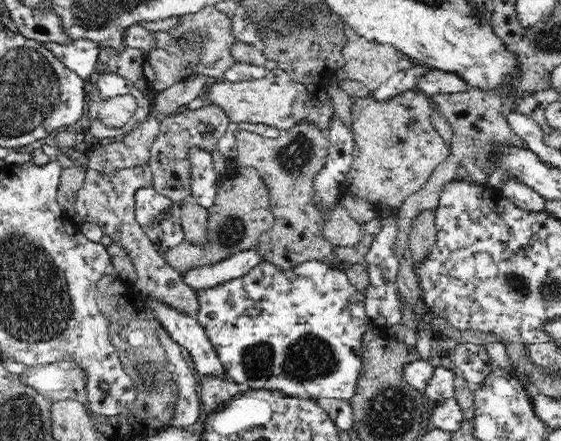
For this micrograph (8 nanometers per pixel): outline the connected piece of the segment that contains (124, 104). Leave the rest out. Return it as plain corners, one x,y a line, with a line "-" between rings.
94,91
87,94
86,123
99,120
108,129
119,130
137,112
137,100
132,95
120,95
111,99
101,99
99,92

